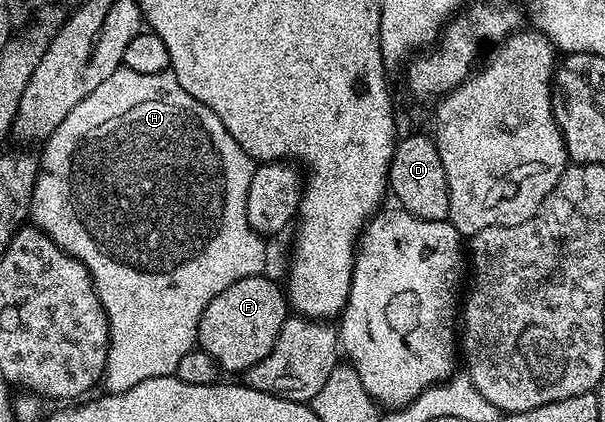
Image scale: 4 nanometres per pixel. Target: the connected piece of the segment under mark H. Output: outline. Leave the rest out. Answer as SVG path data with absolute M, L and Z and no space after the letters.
M120 66L112 75L105 77L85 101L73 105L73 113L57 125L57 129L42 144L39 155L39 176L33 189L30 222L39 227L65 253L72 255L77 261L89 269L91 280L95 286L97 297L107 314L109 324L109 345L107 346L107 364L103 370L102 386L110 394L133 389L133 385L141 385L141 381L153 377L174 375L177 364L185 353L196 350L199 337L201 313L205 313L205 305L217 297L229 285L241 281L245 277L264 274L263 266L267 263L267 247L264 240L249 225L249 217L245 213L245 201L249 197L249 181L253 181L256 160L250 159L229 137L229 129L221 125L219 118L205 105L201 105L177 81L171 70L161 73L133 73L133 69Z

